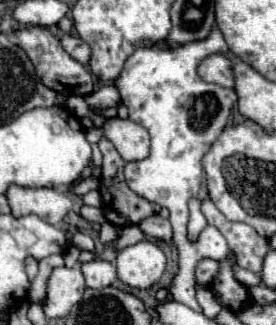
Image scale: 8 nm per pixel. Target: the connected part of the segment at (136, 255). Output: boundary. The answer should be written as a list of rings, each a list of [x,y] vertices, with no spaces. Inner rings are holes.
[[[154,241],[124,247],[116,257],[116,275],[134,289],[150,289],[166,269],[166,255]]]

